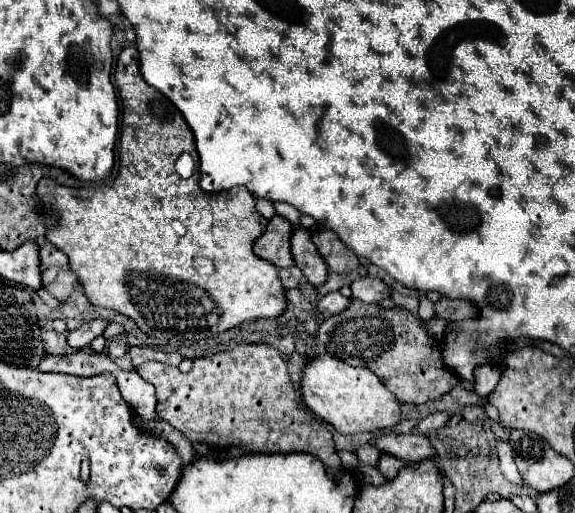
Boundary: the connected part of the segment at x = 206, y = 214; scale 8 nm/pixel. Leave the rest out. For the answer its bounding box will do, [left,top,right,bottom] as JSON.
[37,44,285,340]

